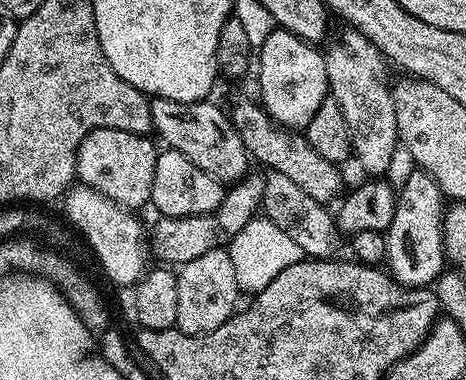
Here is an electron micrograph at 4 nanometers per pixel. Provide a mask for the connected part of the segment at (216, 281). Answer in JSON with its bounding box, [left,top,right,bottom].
[176,247,240,335]

